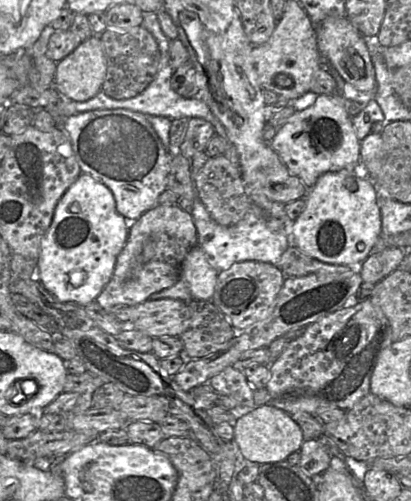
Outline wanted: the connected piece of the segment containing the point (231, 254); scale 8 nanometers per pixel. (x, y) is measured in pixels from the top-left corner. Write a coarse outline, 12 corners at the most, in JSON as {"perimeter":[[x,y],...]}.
{"perimeter":[[198,196],[198,245],[219,272],[242,261],[280,268],[290,222],[253,204],[231,226]]}

